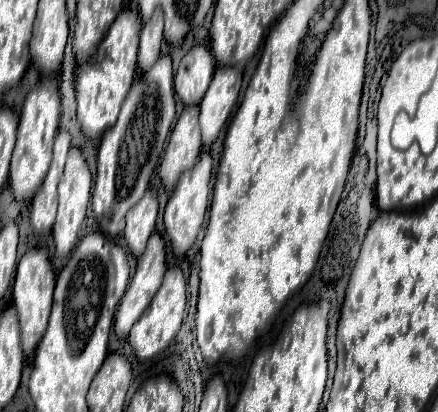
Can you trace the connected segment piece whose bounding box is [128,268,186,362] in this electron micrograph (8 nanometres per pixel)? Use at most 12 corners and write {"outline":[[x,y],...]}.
{"outline":[[166,272],[128,342],[140,362],[168,348],[182,326],[186,280]]}

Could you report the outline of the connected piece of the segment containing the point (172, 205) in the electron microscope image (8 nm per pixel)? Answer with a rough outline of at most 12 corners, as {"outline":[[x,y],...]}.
{"outline":[[212,158],[184,172],[164,212],[176,256],[204,224]]}

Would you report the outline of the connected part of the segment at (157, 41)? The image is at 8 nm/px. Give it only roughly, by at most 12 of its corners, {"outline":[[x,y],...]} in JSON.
{"outline":[[158,8],[144,24],[138,52],[140,72],[160,56],[164,18]]}

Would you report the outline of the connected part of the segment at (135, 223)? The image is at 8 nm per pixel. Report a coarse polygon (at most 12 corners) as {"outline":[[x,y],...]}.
{"outline":[[152,190],[126,214],[124,238],[136,258],[154,232],[158,198]]}

